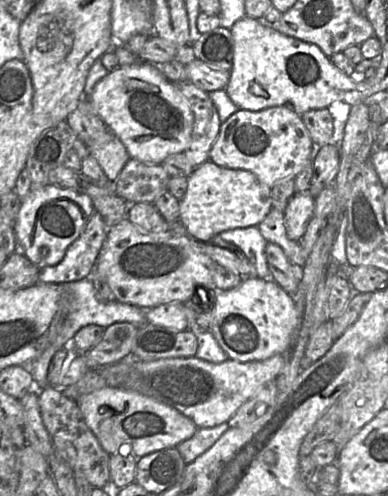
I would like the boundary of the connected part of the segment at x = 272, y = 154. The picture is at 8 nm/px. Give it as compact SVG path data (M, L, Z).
M274 106L259 111L238 109L221 123L209 154L216 165L254 173L270 188L283 179L295 179L316 151L301 116L289 106Z

